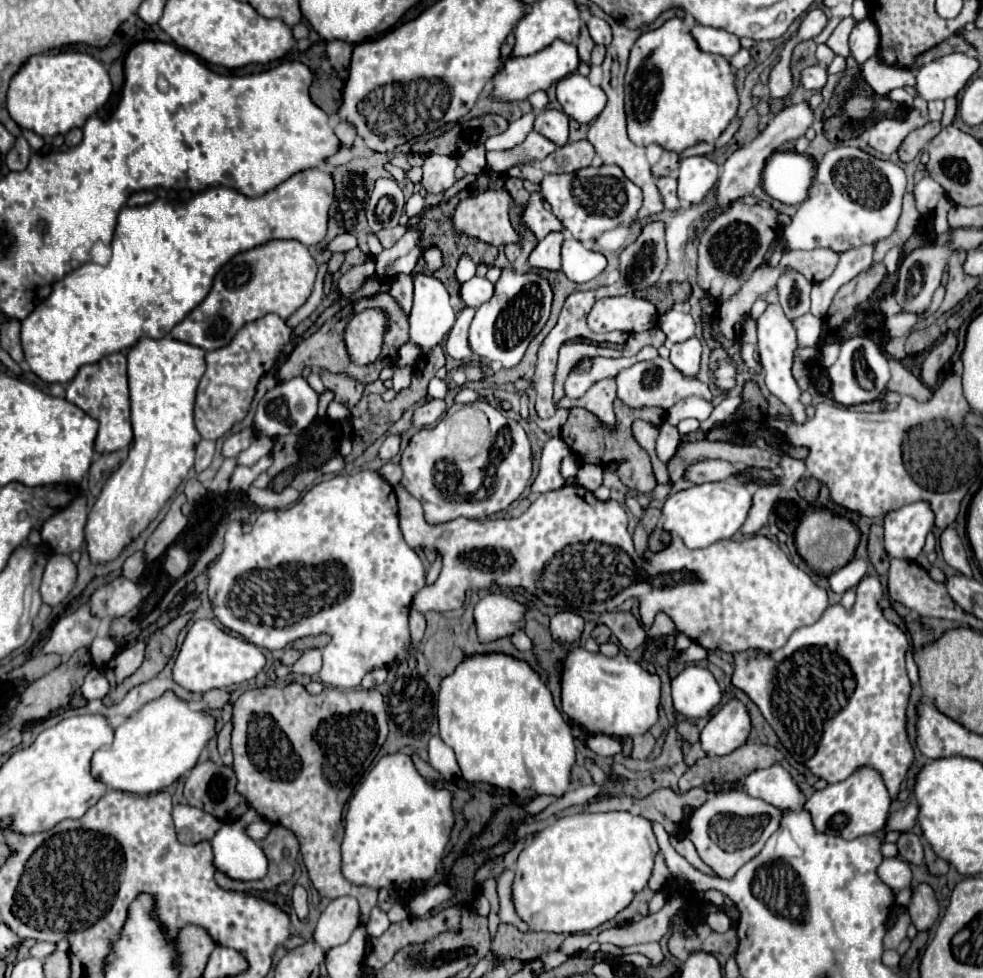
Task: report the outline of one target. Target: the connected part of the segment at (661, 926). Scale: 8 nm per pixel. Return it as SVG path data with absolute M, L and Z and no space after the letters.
M672 895L668 899L668 903L658 913L642 917L638 923L626 923L622 927L602 931L596 937L596 941L598 943L612 943L618 947L660 941L670 929L670 919L684 907L684 903L686 903L686 899L682 895Z

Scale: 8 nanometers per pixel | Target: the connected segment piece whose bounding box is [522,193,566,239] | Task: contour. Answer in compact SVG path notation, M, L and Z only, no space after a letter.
M532 193L522 219L528 225L528 229L536 235L536 239L544 239L548 233L556 233L556 231L564 233L566 231L564 225L556 219L556 215L552 215L552 211L544 209L538 193Z

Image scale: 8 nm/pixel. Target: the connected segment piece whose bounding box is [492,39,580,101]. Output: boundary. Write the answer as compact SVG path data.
M556 39L552 45L544 47L542 51L528 55L528 57L520 57L520 59L508 59L508 63L504 65L504 69L500 73L494 75L492 79L492 97L498 101L520 101L526 99L530 93L534 91L546 91L552 83L558 83L560 79L572 75L580 65L580 57L578 57L578 49L572 43L566 43L562 39Z

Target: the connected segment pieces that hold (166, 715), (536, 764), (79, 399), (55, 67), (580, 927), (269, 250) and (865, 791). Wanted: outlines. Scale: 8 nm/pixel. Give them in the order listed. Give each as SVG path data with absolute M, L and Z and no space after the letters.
M168 691L128 717L128 721L116 729L112 745L94 753L92 775L110 789L120 789L134 795L164 791L196 765L200 751L212 735L214 719L202 711L192 711L186 701Z
M476 653L470 657L464 657L452 675L446 675L440 683L440 693L438 693L438 725L440 725L440 737L442 741L454 749L458 765L462 769L462 777L470 783L490 783L500 789L510 789L516 795L520 795L520 789L528 791L530 795L564 795L570 787L570 769L576 761L576 747L574 747L574 737L570 733L570 725L564 721L560 711L554 705L552 693L546 687L546 683L540 679L540 675L522 659L516 659L506 653Z
M112 353L96 363L80 367L76 377L70 381L66 389L66 399L78 405L82 411L98 419L98 437L96 437L96 451L110 453L132 443L132 425L130 425L130 399L128 375L126 375L126 355Z
M58 53L34 55L12 77L8 89L8 113L22 127L40 137L66 135L74 127L84 127L86 119L94 115L112 93L112 83L106 67L88 53Z
M576 813L544 827L520 853L512 897L532 931L584 933L626 909L652 875L660 847L652 823L640 815Z
M272 239L268 243L262 243L254 249L248 249L244 253L234 255L228 263L224 263L220 267L220 271L214 277L212 289L206 295L206 299L184 317L184 321L180 321L170 335L178 341L202 347L204 351L212 351L212 349L220 349L224 345L230 343L232 335L236 335L236 331L250 321L256 321L260 317L264 317L266 313L276 313L282 319L288 319L298 307L302 307L306 303L306 299L310 297L314 287L314 277L316 277L316 261L312 259L310 251L306 245L302 245L300 241L294 239Z
M860 767L846 781L814 791L814 795L806 801L806 809L810 811L818 831L840 835L844 839L856 839L860 835L874 835L886 825L890 813L890 795L882 775L876 769Z

